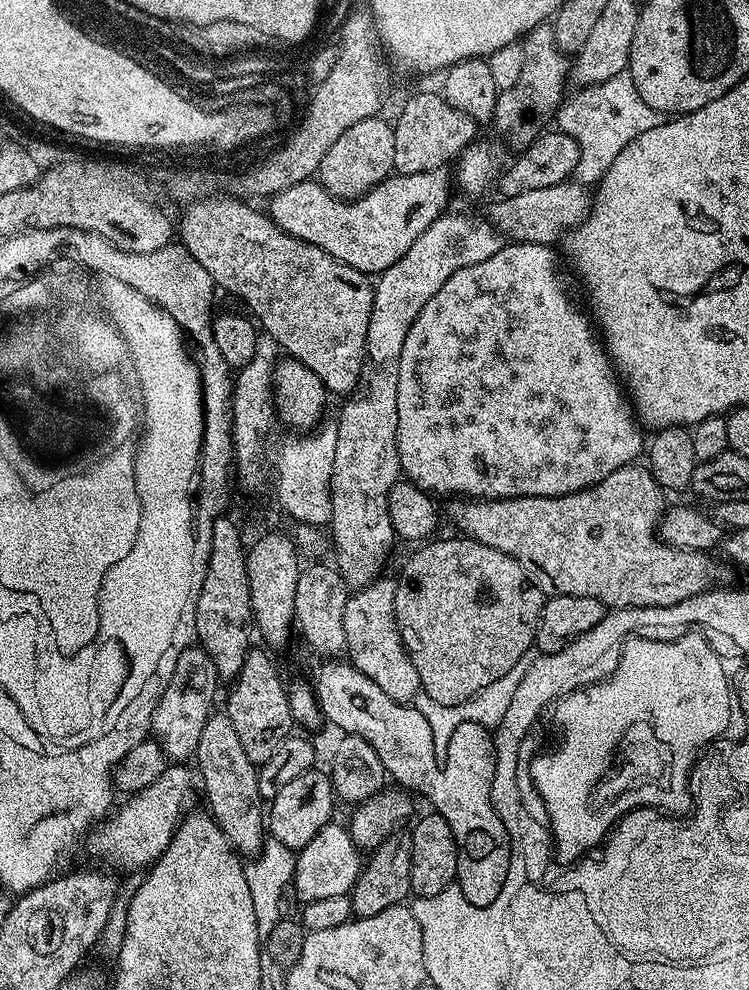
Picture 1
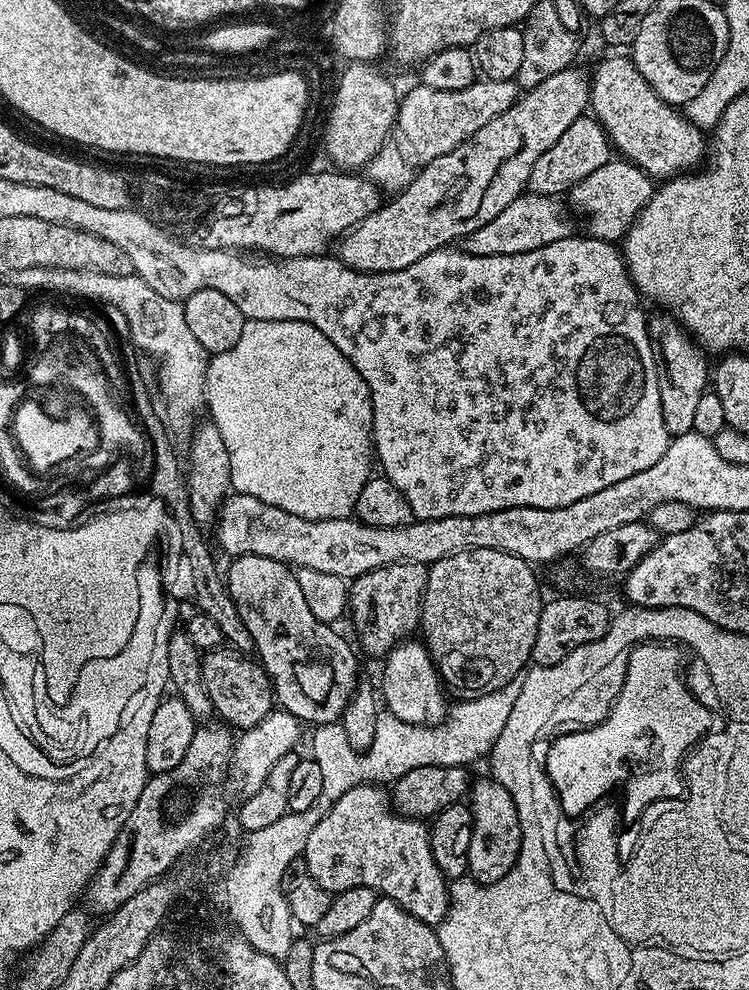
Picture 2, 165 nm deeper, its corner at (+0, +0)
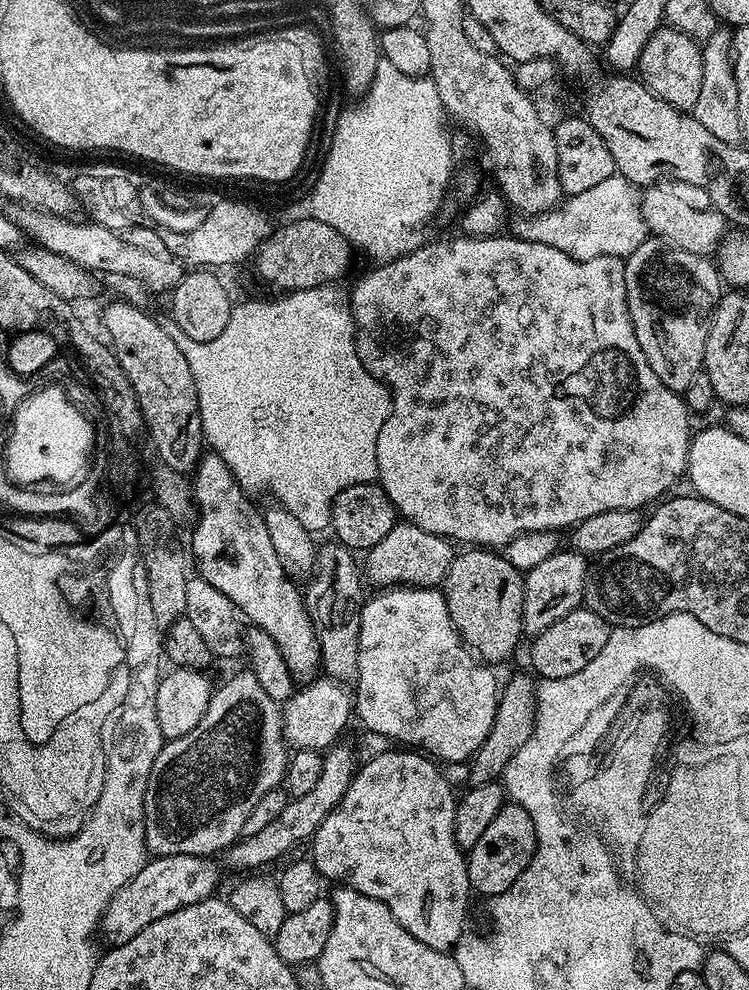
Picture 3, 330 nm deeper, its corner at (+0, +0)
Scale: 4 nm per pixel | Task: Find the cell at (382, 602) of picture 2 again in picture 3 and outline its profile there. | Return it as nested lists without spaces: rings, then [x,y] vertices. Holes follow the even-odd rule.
[[[397,522],[378,542],[378,546],[367,549],[365,560],[362,560],[362,572],[369,585],[377,584],[383,590],[393,586],[411,586],[414,588],[434,588],[443,585],[446,574],[452,565],[454,555],[453,541],[444,536],[430,534],[418,526],[407,522]]]

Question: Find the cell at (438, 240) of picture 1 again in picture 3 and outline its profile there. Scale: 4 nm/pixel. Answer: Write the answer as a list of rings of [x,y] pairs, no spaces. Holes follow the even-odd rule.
[[[619,174],[606,178],[606,182],[598,182],[598,186],[590,190],[582,190],[582,194],[567,197],[548,212],[539,212],[537,216],[517,215],[515,219],[511,221],[512,228],[510,224],[511,235],[526,242],[554,246],[554,250],[562,250],[576,260],[599,256],[627,258],[650,235],[644,220],[641,189]]]

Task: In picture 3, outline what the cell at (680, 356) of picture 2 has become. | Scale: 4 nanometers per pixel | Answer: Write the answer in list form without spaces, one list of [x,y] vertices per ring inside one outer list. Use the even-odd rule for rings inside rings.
[[[649,235],[642,246],[638,246],[638,250],[634,250],[634,254],[624,260],[624,273],[628,313],[638,338],[638,346],[642,346],[642,354],[646,354],[646,362],[650,362],[650,370],[658,374],[662,386],[682,394],[704,366],[708,325],[712,322],[716,304],[722,295],[720,269],[709,257],[690,254],[690,250],[674,246],[671,240]]]

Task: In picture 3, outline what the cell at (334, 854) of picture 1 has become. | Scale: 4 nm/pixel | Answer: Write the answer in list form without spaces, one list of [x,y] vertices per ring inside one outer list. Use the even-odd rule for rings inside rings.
[[[389,750],[365,759],[357,767],[356,777],[350,782],[342,802],[338,802],[338,806],[334,806],[334,810],[330,810],[330,814],[326,814],[322,826],[318,826],[318,830],[312,835],[310,859],[325,881],[336,880],[332,882],[346,888],[353,888],[378,902],[382,902],[390,910],[390,914],[394,914],[394,918],[398,918],[398,922],[403,928],[410,934],[414,934],[414,938],[418,938],[418,942],[426,942],[426,946],[430,946],[430,950],[451,953],[458,941],[465,935],[464,919],[468,916],[468,896],[470,897],[472,892],[465,849],[460,848],[458,842],[454,842],[454,814],[456,813],[458,796],[453,785],[444,777],[444,773],[438,767],[435,759],[429,758],[416,750],[396,751],[400,752]]]

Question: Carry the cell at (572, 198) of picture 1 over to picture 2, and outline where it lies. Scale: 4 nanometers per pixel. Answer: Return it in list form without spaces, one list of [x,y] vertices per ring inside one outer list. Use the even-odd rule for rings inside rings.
[[[613,158],[606,166],[598,166],[594,174],[582,178],[570,193],[572,204],[588,219],[587,235],[599,240],[623,241],[628,228],[638,218],[638,214],[648,205],[654,191],[653,177],[633,164],[630,160]]]

